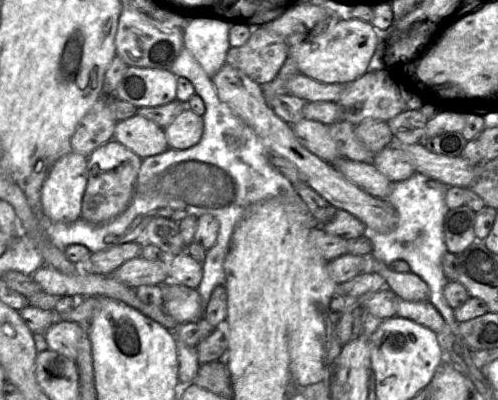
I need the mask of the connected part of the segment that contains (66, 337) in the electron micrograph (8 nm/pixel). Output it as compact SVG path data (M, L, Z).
M62 319L44 333L48 349L74 361L78 355L78 343L86 330L77 322Z

